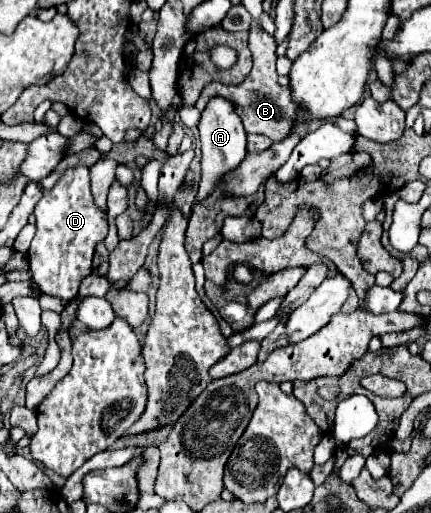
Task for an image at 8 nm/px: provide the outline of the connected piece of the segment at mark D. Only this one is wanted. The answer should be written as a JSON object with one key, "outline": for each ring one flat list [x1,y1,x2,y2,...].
{"outline":[[72,167,62,179,36,203,36,235,28,249,30,275,36,287,52,297,70,303,78,295,80,281,92,273,92,257,96,243,108,233,106,213,94,205,90,191,88,167]]}

